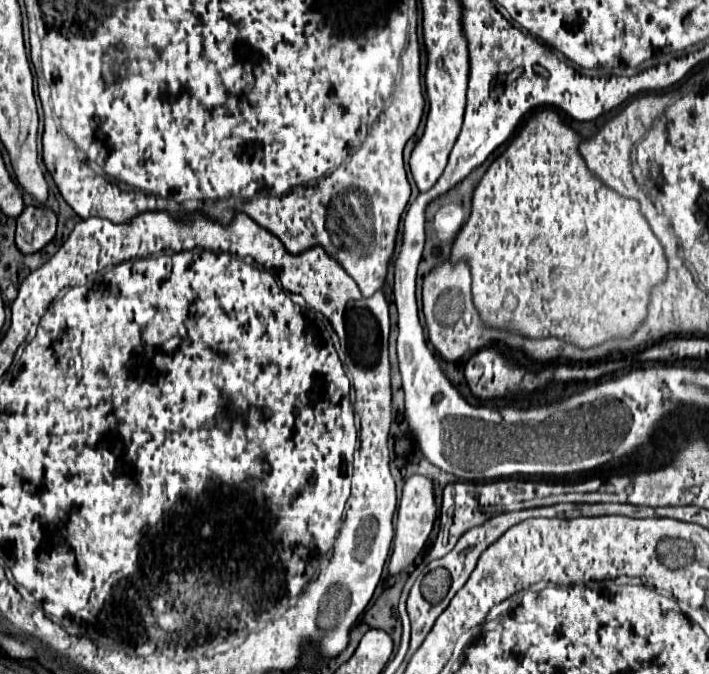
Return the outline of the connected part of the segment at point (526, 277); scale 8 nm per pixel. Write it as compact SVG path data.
M543 110L543 112L537 112L535 116L531 116L525 122L525 126L521 128L521 132L509 142L507 150L489 166L489 170L485 172L485 176L477 184L477 188L473 192L471 216L469 216L469 220L465 222L465 226L459 230L457 238L455 238L455 244L453 244L453 250L451 250L451 258L453 260L465 258L469 262L471 274L473 274L473 302L475 302L475 308L479 310L479 314L481 314L485 324L495 326L495 328L509 328L509 330L515 330L515 332L519 332L523 336L529 336L529 338L557 336L561 340L567 340L567 342L573 342L573 344L579 344L579 346L587 348L587 346L595 346L595 344L599 344L603 340L619 336L619 328L621 328L621 336L629 336L629 334L635 332L635 328L643 322L643 318L647 314L647 302L649 302L647 286L653 284L653 282L661 282L665 278L667 257L665 256L661 239L657 238L645 216L641 216L639 202L631 200L631 198L623 198L617 192L605 188L587 170L587 166L585 166L585 162L583 162L583 158L581 158L581 154L577 150L579 142L581 142L581 136L575 134L563 122L559 112Z

